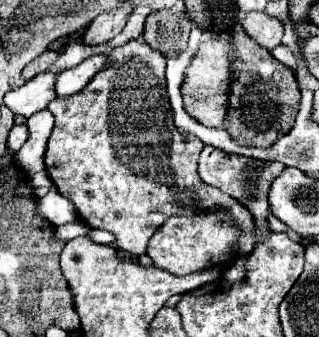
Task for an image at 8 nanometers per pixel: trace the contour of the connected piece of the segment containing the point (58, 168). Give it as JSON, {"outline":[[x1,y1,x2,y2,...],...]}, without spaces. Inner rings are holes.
{"outline":[[129,41,107,53,105,67,75,95,57,97,47,107,55,117,55,127,47,143,45,165,51,181,63,197,75,203,83,223,93,229,109,231,117,237,115,247,139,257,147,249,151,235,173,215,201,215,215,205,233,213,243,235,237,239,237,257,249,255,259,241,255,237,255,217,233,197,209,187,197,173,199,153,203,143,193,137,183,137,173,125,169,97,165,89,165,57,147,43]]}

